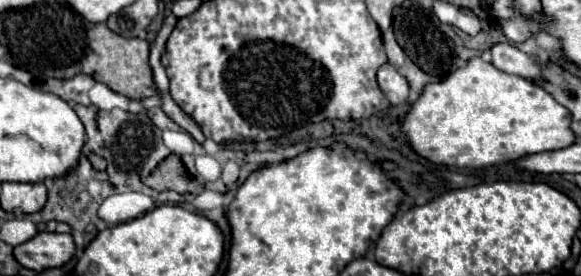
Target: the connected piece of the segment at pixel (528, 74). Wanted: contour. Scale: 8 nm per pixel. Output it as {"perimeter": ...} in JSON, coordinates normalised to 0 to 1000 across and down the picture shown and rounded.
{"perimeter":[[[859,156],[845,170],[845,228],[880,272],[893,272],[910,293],[928,293],[931,286],[931,236],[914,214],[910,199],[897,192],[890,170],[880,156]]]}

